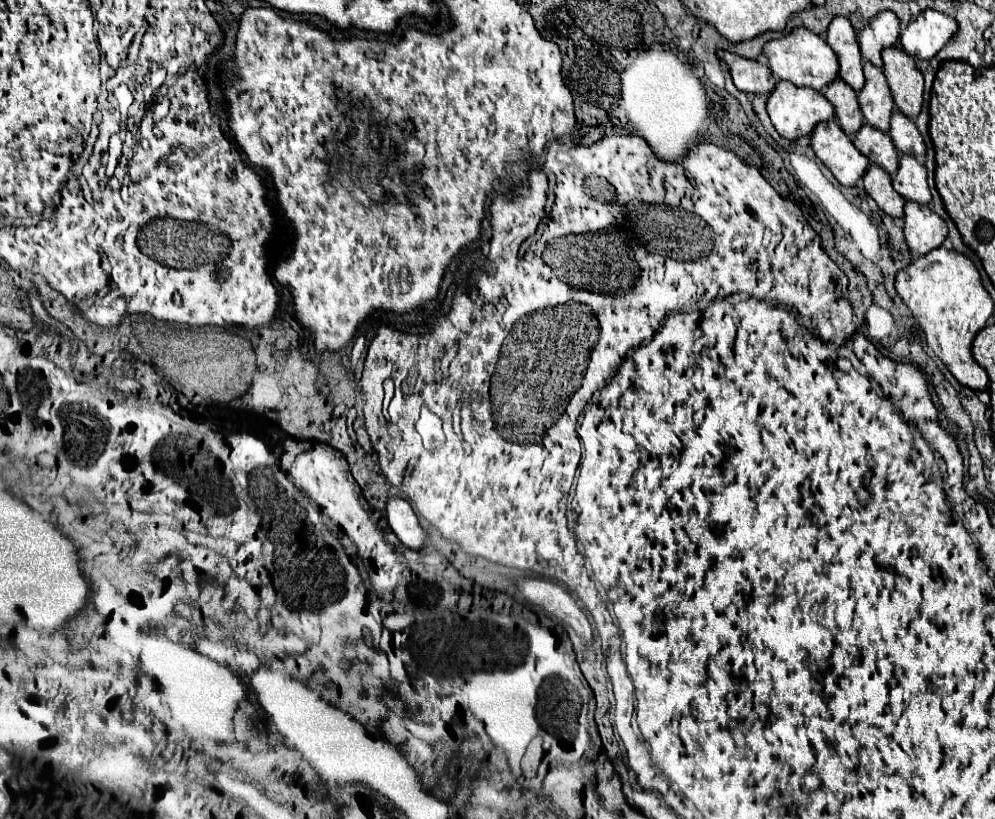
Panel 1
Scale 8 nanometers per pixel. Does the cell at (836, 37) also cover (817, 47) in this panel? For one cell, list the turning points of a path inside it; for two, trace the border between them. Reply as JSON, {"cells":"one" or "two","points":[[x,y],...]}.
{"cells":"two","points":[[826,39],[827,44],[829,44],[829,46],[833,49],[833,52],[835,52],[837,58],[839,59],[839,77]]}

